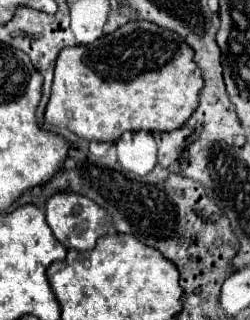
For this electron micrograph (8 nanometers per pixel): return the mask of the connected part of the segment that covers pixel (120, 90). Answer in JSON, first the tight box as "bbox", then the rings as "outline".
{"bbox":[44,21,202,143],"outline":[[[130,21],[90,45],[62,49],[56,59],[54,83],[44,111],[44,123],[64,125],[82,139],[108,143],[116,143],[124,131],[174,131],[188,121],[190,113],[196,109],[198,93],[202,89],[202,75],[192,57],[192,49],[184,45],[178,33],[148,21]]]}

